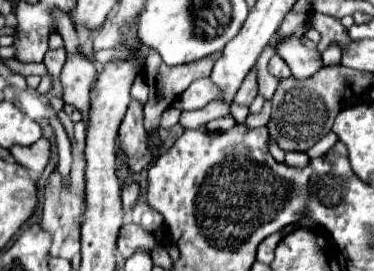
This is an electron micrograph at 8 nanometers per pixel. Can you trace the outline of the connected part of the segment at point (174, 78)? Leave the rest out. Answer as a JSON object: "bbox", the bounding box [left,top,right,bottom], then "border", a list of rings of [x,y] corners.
{"bbox":[145,51,221,137],"border":[[[149,51],[147,63],[145,63],[145,79],[151,89],[151,97],[145,103],[145,129],[147,129],[147,133],[151,133],[151,137],[157,135],[157,119],[161,119],[161,113],[165,109],[169,109],[171,103],[195,79],[209,77],[209,71],[213,69],[213,65],[219,57],[221,57],[221,53],[213,53],[205,59],[199,59],[197,63],[169,67],[163,63],[163,59],[157,55],[157,51]]]}

